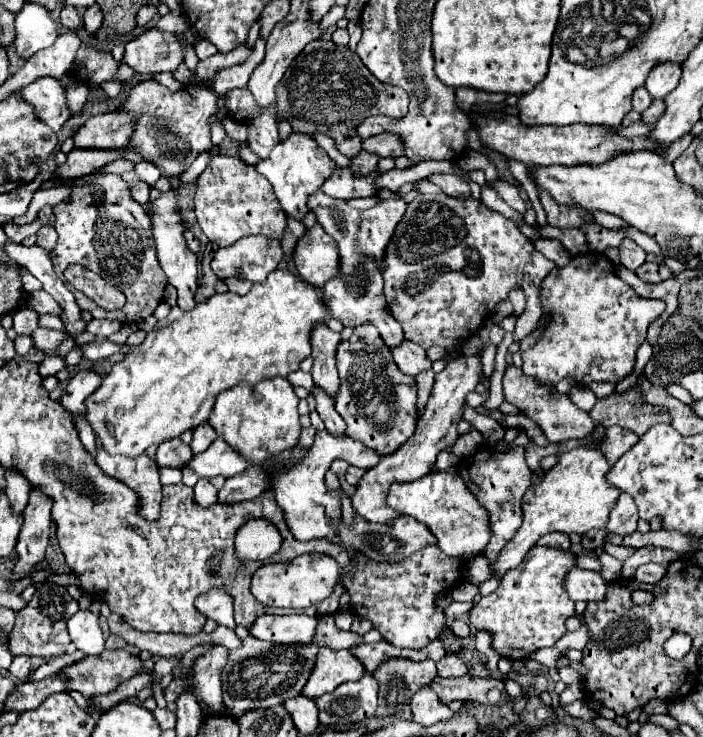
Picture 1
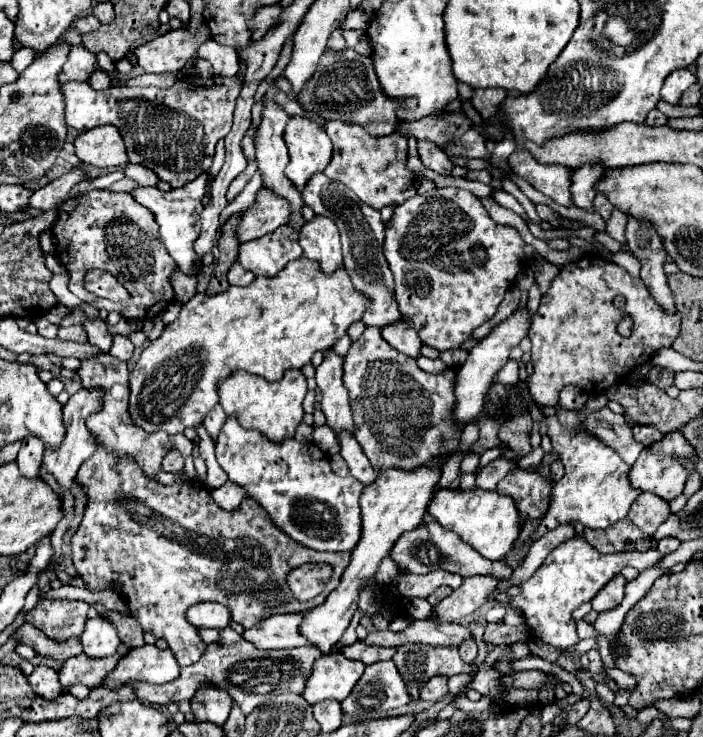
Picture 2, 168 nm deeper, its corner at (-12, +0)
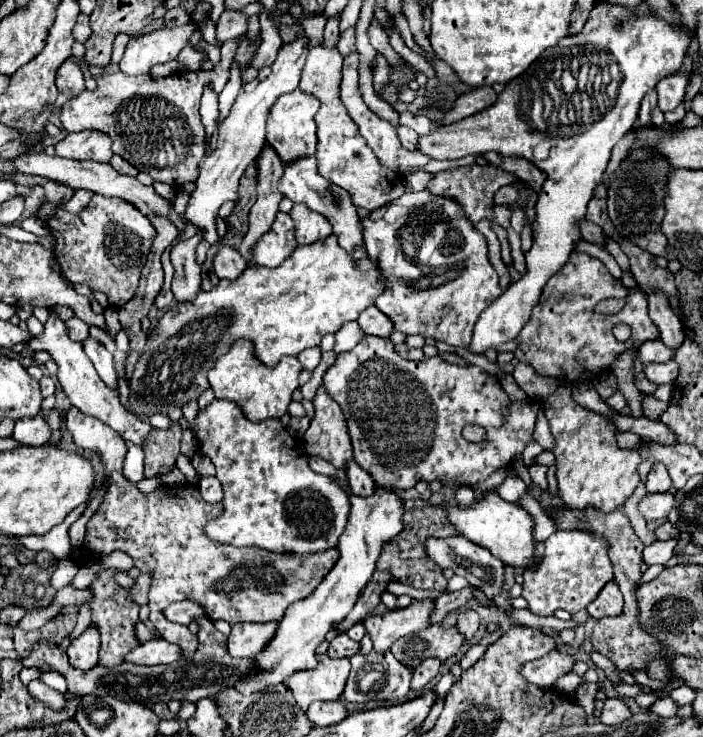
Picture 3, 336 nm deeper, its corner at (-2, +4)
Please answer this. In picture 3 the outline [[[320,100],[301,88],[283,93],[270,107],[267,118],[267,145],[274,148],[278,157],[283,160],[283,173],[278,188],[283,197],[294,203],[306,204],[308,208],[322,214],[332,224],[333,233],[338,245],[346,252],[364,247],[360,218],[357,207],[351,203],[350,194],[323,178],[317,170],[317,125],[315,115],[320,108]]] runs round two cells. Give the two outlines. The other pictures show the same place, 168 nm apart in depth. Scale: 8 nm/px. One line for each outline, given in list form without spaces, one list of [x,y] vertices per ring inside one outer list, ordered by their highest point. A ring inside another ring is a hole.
[[[301,88],[283,93],[270,107],[267,118],[267,145],[274,148],[284,164],[298,157],[315,156],[317,150],[317,125],[315,115],[320,108],[320,100]]]
[[[315,156],[298,157],[297,160],[283,165],[282,177],[278,184],[283,197],[290,198],[294,203],[306,204],[308,208],[322,214],[332,224],[333,233],[338,239],[338,245],[346,252],[352,253],[354,249],[364,247],[360,218],[357,207],[351,203],[350,194],[323,178],[317,170]]]

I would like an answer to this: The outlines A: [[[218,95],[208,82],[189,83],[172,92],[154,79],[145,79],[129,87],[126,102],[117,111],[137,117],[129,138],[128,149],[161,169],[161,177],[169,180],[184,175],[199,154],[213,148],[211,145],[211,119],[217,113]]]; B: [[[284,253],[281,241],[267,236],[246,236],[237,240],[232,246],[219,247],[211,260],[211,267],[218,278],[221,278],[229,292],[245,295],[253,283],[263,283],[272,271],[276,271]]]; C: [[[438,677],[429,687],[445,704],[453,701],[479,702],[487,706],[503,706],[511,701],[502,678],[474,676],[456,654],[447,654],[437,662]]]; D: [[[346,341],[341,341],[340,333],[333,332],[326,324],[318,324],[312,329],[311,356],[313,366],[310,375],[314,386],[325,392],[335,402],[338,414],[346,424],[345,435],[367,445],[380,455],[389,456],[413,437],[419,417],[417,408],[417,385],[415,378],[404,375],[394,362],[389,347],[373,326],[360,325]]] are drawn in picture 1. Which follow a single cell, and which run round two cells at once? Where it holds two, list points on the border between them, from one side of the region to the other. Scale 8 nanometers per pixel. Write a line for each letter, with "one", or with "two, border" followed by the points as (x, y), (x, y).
A: one
B: two, border (223, 280), (230, 276), (238, 276), (252, 283)
C: two, border (466, 673), (459, 676), (438, 677)
D: two, border (341, 341), (336, 346), (335, 354), (335, 365), (340, 383), (333, 399)

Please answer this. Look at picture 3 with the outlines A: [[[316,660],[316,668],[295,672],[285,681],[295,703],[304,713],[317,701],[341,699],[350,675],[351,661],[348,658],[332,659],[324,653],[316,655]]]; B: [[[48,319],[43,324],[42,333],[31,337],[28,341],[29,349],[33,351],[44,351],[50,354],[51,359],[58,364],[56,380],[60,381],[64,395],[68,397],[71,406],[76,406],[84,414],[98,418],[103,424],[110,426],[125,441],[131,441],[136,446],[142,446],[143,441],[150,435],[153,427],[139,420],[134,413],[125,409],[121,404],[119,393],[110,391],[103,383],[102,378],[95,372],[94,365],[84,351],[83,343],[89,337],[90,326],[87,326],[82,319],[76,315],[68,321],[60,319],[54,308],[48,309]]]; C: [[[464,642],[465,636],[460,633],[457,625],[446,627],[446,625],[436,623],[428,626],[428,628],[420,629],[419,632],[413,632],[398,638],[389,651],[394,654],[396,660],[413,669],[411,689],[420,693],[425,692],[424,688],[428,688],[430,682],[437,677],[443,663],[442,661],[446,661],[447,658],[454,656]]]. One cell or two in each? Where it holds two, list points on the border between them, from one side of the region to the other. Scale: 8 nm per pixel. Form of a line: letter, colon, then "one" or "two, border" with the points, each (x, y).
A: one
B: two, border (66, 321), (65, 326), (68, 335), (73, 340), (82, 343)
C: two, border (441, 661), (436, 656), (426, 657), (412, 668)

